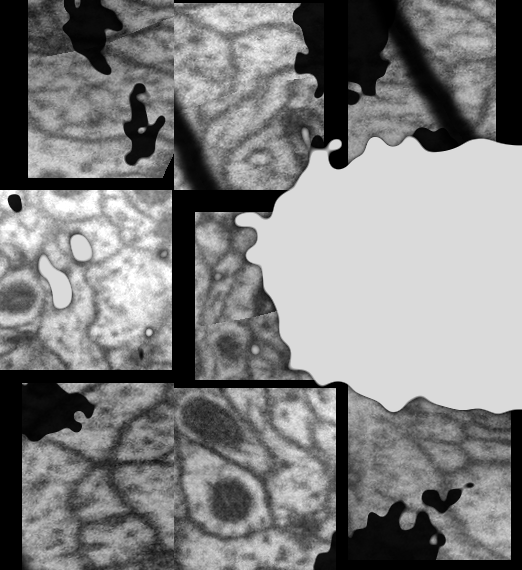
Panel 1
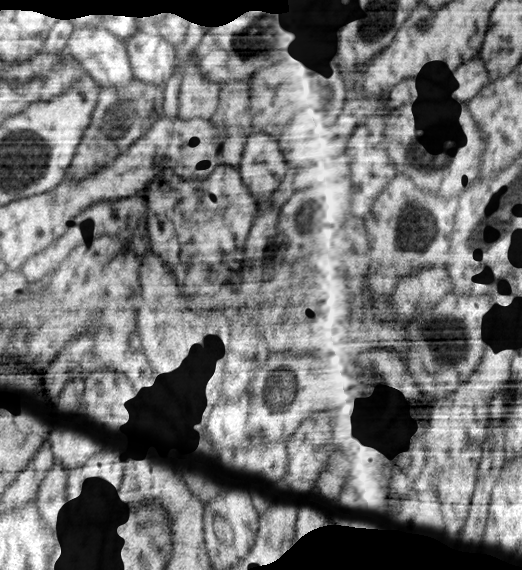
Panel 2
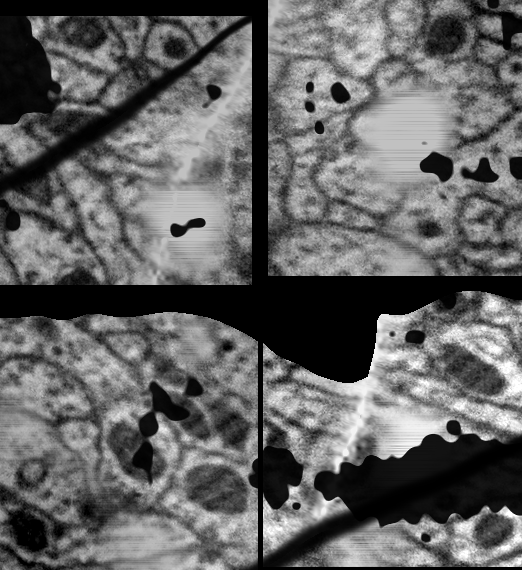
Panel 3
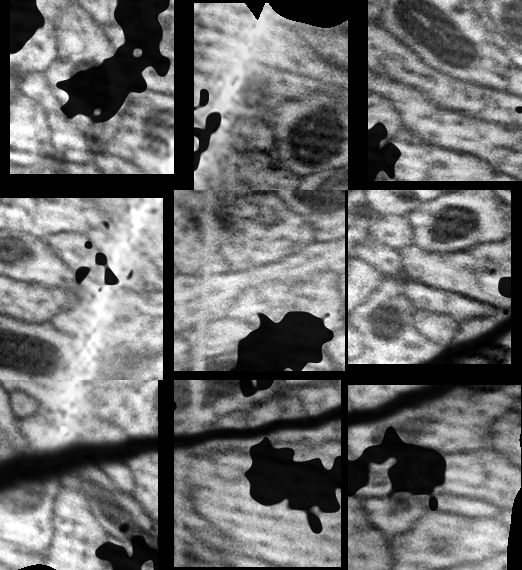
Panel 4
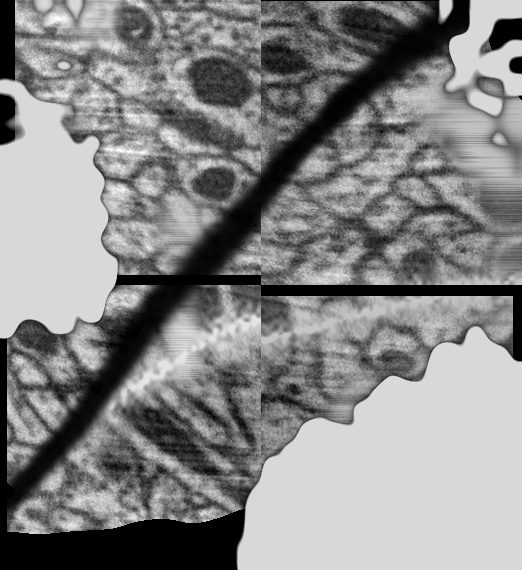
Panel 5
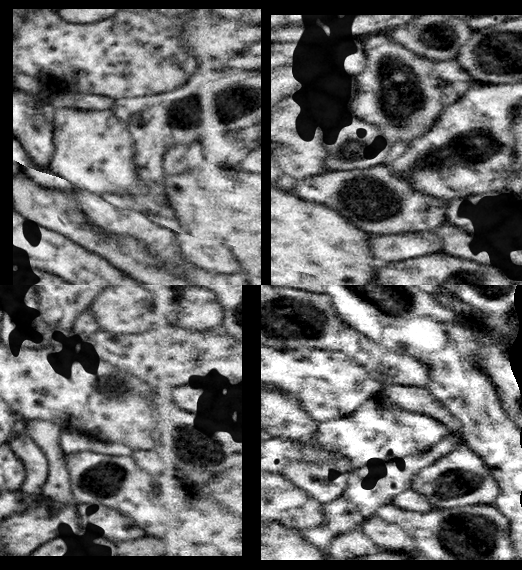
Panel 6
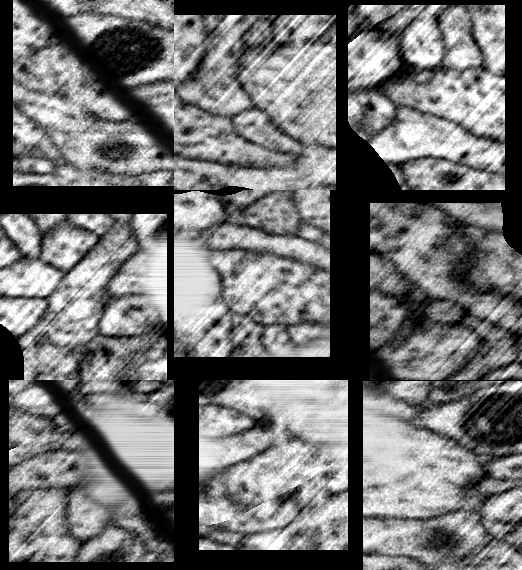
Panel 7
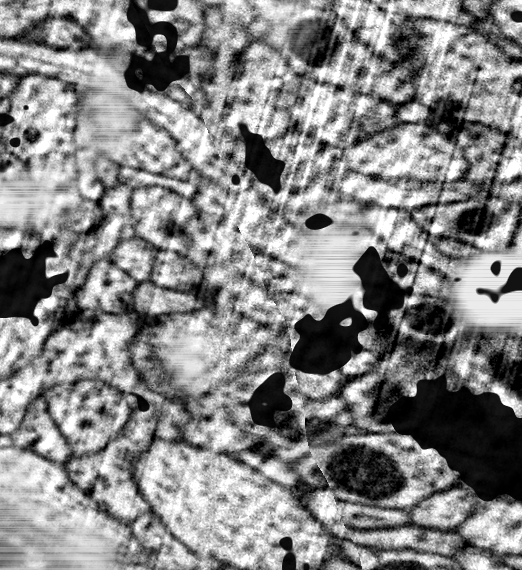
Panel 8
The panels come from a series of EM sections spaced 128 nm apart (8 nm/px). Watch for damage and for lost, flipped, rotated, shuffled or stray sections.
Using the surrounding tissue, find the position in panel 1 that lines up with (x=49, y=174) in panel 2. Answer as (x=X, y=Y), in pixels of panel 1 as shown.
(x=239, y=473)

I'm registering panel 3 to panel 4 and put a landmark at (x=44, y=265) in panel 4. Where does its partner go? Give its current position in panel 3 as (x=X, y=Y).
(x=99, y=42)

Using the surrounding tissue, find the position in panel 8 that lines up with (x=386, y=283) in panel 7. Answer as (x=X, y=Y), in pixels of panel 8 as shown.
(x=396, y=84)

